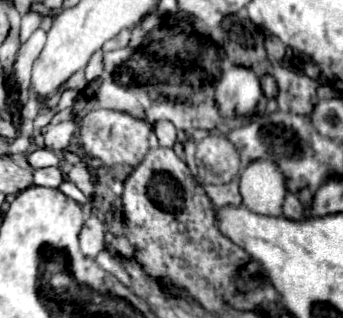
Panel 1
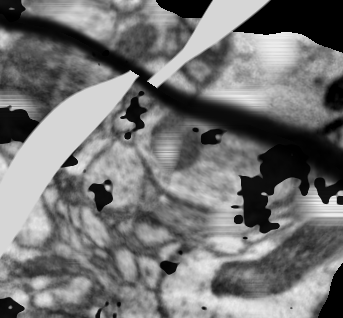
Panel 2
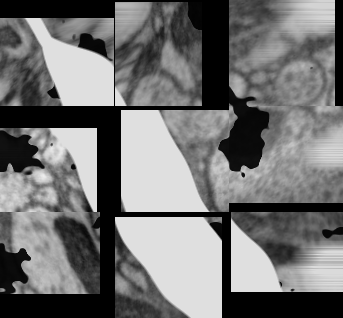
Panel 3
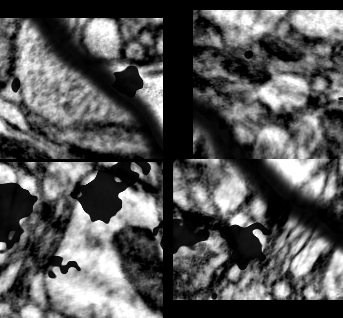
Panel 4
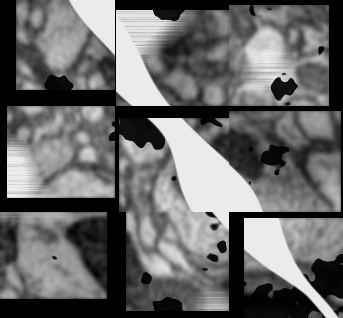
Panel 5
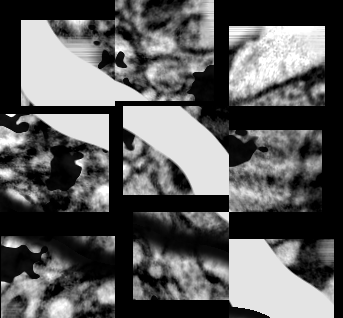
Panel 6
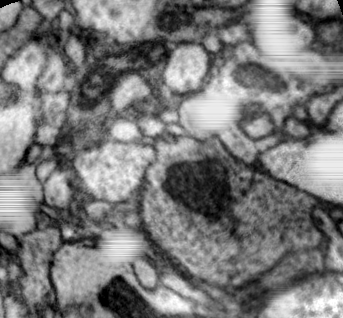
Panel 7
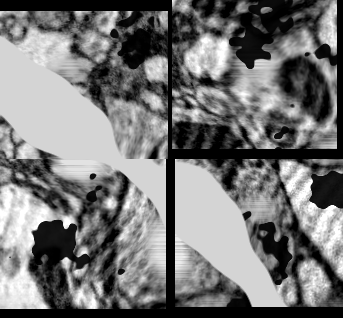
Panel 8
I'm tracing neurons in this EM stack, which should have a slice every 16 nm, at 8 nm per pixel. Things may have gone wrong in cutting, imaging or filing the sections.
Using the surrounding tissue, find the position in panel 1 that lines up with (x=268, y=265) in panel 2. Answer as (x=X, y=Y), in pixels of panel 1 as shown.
(x=75, y=294)

